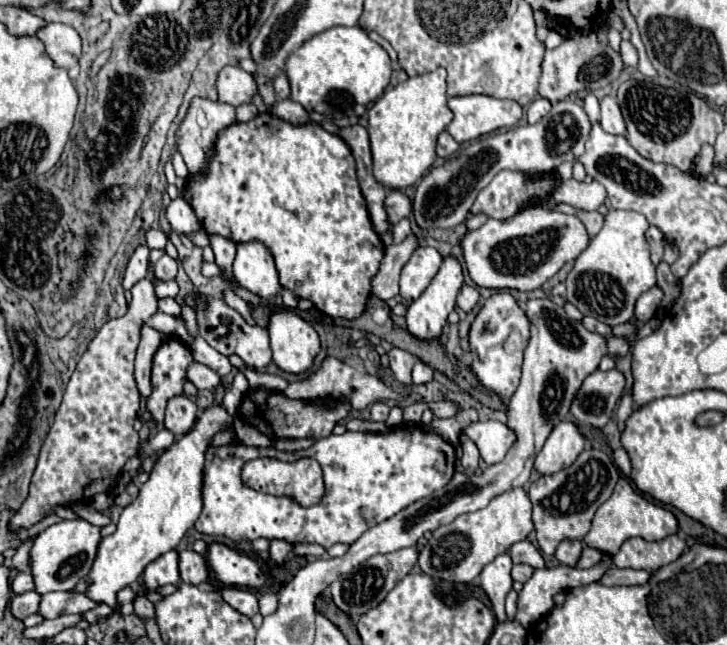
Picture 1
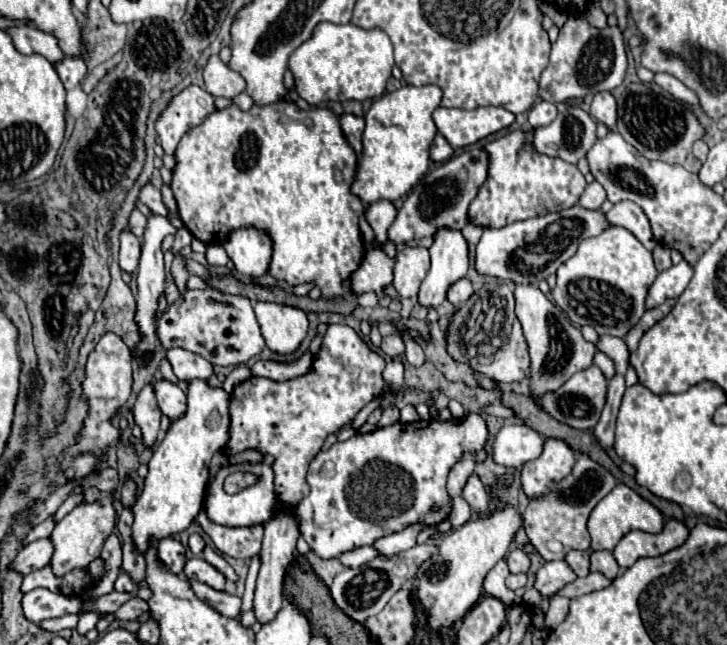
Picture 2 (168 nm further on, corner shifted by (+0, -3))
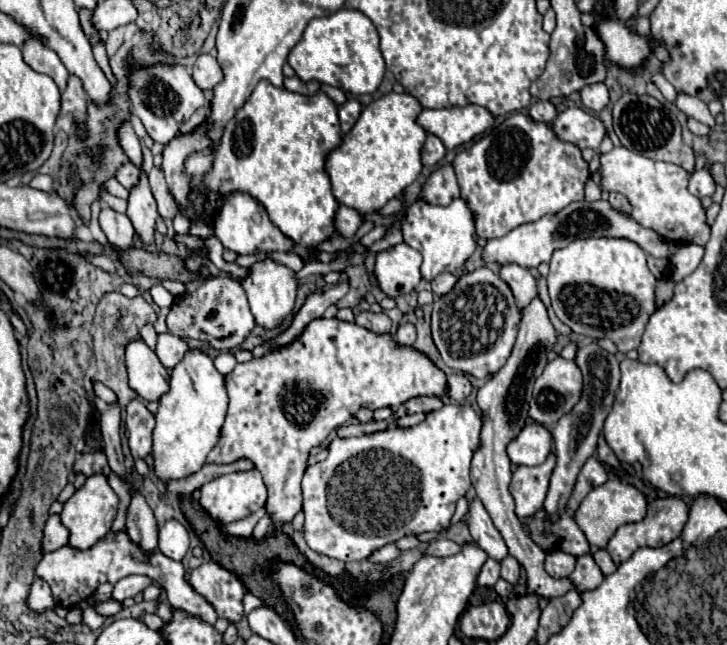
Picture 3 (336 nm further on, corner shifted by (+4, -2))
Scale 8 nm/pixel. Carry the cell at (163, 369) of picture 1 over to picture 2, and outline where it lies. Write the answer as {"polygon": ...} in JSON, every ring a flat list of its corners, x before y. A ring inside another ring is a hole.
{"polygon":[[150,382,142,388,132,412,134,412,136,424,142,428,144,444,146,446,154,444,158,438,158,432,160,432,160,418,162,418,162,412,156,402,156,394,154,394,154,382]]}

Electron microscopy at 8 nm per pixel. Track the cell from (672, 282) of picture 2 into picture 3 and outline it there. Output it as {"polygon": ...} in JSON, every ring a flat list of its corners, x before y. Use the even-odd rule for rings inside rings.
{"polygon":[[688,243,684,247,678,249,678,253,670,259,670,279,674,283,678,283,680,279,684,279,686,275,690,275,702,261,704,257,704,247,696,245,696,243]]}

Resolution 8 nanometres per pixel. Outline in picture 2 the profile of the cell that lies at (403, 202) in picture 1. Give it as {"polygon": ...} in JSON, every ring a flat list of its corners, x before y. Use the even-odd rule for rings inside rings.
{"polygon":[[380,200,368,208,366,220,370,222,374,234,378,236,380,246,388,242,388,228,394,224,396,216,398,216,398,208,388,200]]}

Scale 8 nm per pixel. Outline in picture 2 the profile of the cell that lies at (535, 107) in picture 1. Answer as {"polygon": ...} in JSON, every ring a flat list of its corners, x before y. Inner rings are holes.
{"polygon":[[538,100,528,112,528,122,532,128,550,124,554,118,556,118,556,106,550,102,544,102,544,100]]}

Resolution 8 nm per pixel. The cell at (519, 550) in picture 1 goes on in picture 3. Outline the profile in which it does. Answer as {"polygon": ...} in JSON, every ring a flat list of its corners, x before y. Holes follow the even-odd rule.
{"polygon":[[506,557,502,563,502,571,500,571,500,577,504,579,504,581,508,581,508,583,512,583,512,585,516,585,518,583,518,579,520,579,520,565,518,565,518,561,514,559,514,557]]}

